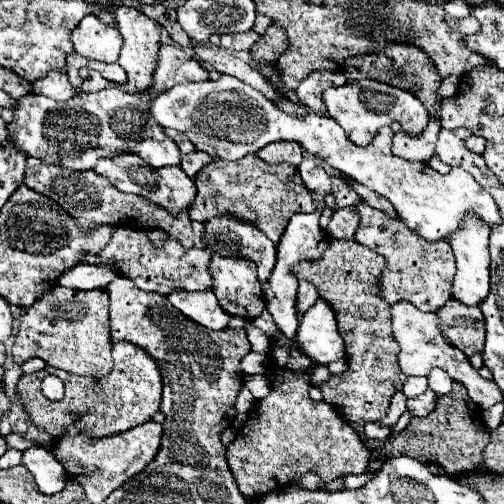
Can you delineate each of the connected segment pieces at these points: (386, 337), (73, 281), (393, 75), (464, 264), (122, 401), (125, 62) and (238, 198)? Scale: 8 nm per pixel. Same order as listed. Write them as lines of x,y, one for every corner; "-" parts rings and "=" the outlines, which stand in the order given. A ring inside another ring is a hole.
330,241
318,261
300,261
292,265
294,277
308,279
308,283
316,285
320,299
336,313
350,369
342,375
332,375
328,385
322,385
322,399
334,405
344,417
344,423
368,423
386,417
392,395
400,391
406,381
406,375
400,373
398,365
400,345
396,345
392,337
390,305
386,301
374,301
380,297
376,289
380,289
384,265
384,257
356,241
=
76,265
68,269
68,273
62,273
60,285
78,289
78,291
90,291
90,289
106,289
112,279
118,277
118,271
110,265
=
392,43
384,49
374,49
366,55
360,57
348,57
348,61
344,61
344,75
348,81
360,81
360,79
376,79
376,81
386,81
390,85
396,85
398,89
406,89
410,93
414,93
422,105
426,107
428,113
438,113
440,115
440,97
436,95
442,77
436,73
436,65
432,65
432,61
428,61
428,57
424,57
424,53
420,53
420,49
416,49
414,45
404,45
404,43
=
464,221
452,237
446,239
452,245
456,257
454,275
454,299
464,305
478,305
490,291
490,255
488,255
488,225
484,221
=
128,341
112,343
112,361
114,367
104,379
90,379
52,367
44,367
32,375
24,375
18,381
18,399
28,409
34,425
38,429
48,431
54,439
76,433
86,433
88,437
124,433
132,427
150,421
150,417
160,409
162,377
156,361
152,361
152,355
144,353
144,349
-
46,375
56,375
58,379
62,379
64,397
60,401
50,401
44,397
40,383
=
118,3
116,7
116,19
118,19
118,31
124,37
124,47
120,51
118,63
124,67
128,73
128,83
124,85
124,91
128,93
138,93
138,91
148,91
152,87
152,75
156,69
156,53
160,49
160,25
146,15
142,15
134,7
126,7
=
248,155
240,161
212,161
200,169
194,179
198,189
196,201
188,207
192,221
204,223
208,217
236,217
244,223
256,225
266,233
274,243
280,241
288,219
296,213
312,213
314,201
306,187
302,185
302,177
294,165
278,163
266,165
258,155

